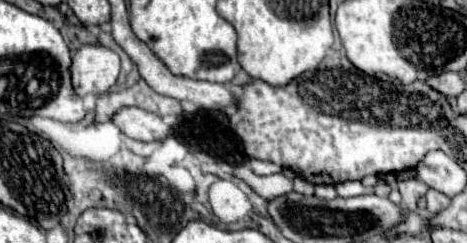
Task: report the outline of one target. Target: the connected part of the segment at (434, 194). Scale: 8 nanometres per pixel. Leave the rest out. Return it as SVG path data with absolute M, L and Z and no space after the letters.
M429 190L427 192L427 210L429 212L439 212L439 210L445 210L447 206L451 206L451 198L447 198L445 194L437 192L437 190Z

